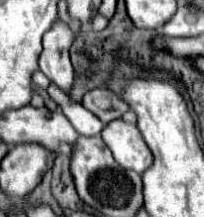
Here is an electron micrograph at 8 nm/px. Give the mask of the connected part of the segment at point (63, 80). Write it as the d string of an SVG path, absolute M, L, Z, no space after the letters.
M56 24L44 36L44 50L40 54L40 70L48 76L52 84L56 84L64 94L70 94L74 84L74 68L70 64L70 44L74 34L66 24Z

